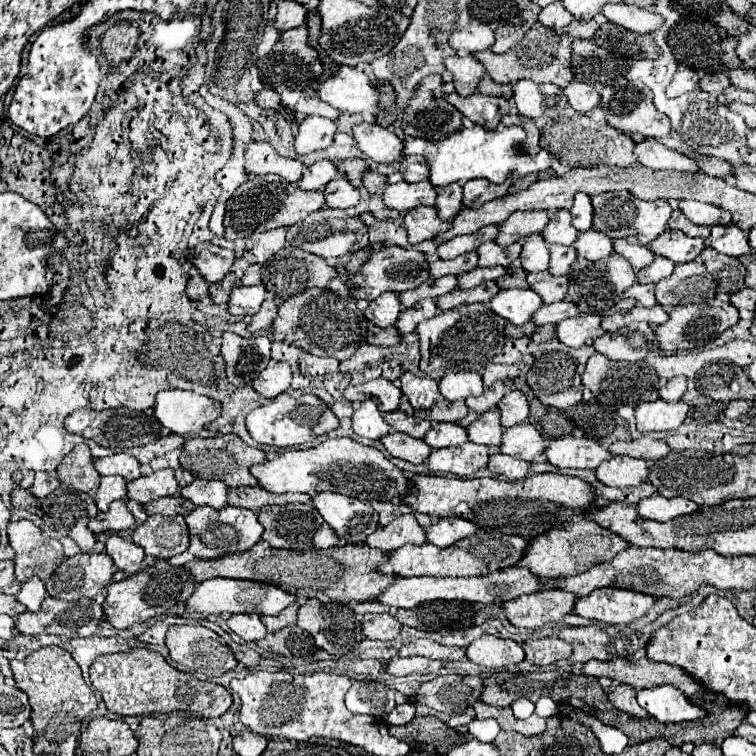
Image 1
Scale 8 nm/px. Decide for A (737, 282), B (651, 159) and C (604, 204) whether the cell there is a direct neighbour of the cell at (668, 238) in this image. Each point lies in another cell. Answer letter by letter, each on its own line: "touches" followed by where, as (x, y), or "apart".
A: touches (701, 250)
B: apart
C: touches (658, 235)

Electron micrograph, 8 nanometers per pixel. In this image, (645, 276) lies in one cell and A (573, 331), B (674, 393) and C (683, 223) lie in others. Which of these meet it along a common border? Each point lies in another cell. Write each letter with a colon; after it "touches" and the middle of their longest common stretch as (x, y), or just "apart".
A: apart
B: apart
C: apart

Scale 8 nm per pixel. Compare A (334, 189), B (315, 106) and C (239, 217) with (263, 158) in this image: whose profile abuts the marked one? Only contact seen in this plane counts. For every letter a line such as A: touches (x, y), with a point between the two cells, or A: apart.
A: apart
B: apart
C: touches (282, 177)

